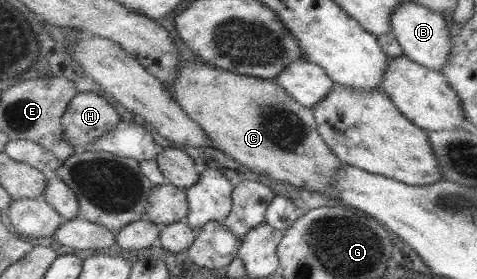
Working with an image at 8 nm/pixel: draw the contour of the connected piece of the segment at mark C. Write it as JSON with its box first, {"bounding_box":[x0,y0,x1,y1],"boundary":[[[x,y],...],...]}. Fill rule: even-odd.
{"bounding_box":[166,62,344,194],"boundary":[[[186,62],[186,66],[177,71],[177,81],[166,87],[181,103],[189,117],[205,130],[218,152],[229,154],[236,163],[252,168],[252,172],[257,174],[274,178],[276,181],[282,180],[292,187],[307,189],[315,194],[331,192],[337,184],[337,174],[344,162],[322,138],[313,109],[299,103],[274,79],[238,74],[213,67],[208,62]]]}

